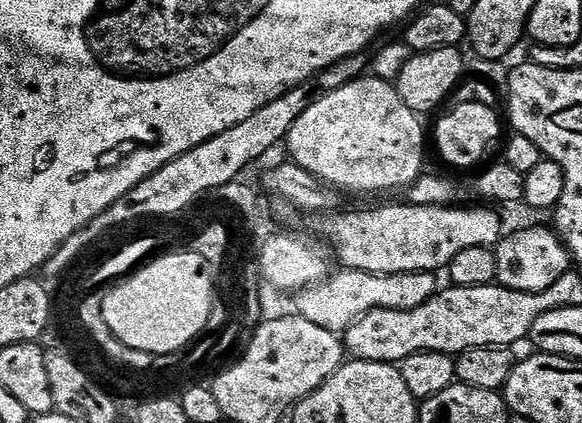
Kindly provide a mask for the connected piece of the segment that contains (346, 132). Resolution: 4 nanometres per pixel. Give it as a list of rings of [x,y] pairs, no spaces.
[[[364,76],[345,84],[345,88],[337,88],[337,92],[329,92],[329,96],[317,100],[309,108],[305,108],[305,112],[301,112],[297,124],[293,124],[293,128],[287,133],[285,149],[291,153],[288,154],[290,161],[296,162],[301,168],[305,168],[309,172],[313,172],[313,176],[325,180],[330,186],[338,186],[344,192],[350,192],[350,190],[355,194],[383,194],[386,190],[403,192],[408,186],[412,186],[425,170],[425,166],[423,166],[423,126],[419,122],[422,122],[420,115],[413,113],[405,104],[405,100],[401,100],[401,96],[390,81],[376,76]]]

